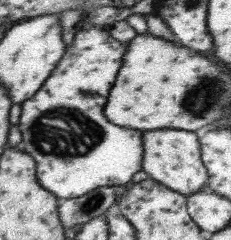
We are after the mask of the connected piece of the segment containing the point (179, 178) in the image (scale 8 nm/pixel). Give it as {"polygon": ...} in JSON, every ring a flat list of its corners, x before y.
{"polygon":[[160,129,160,131,148,131,142,135,142,147,144,147,144,155,142,155,142,171,152,179,162,183,166,189,182,195,182,197,190,197,194,193,206,191,206,181,208,181,208,173,202,165,200,159,200,141,198,141,198,133,192,131,168,131,168,129]]}

